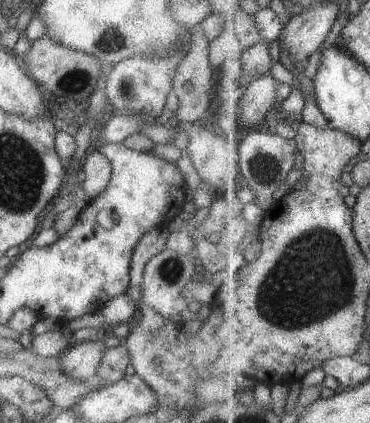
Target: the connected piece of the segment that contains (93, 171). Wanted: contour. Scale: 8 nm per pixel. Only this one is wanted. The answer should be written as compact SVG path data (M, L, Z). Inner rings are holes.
M99 145L91 149L82 161L82 186L89 200L97 197L109 183L112 167Z

